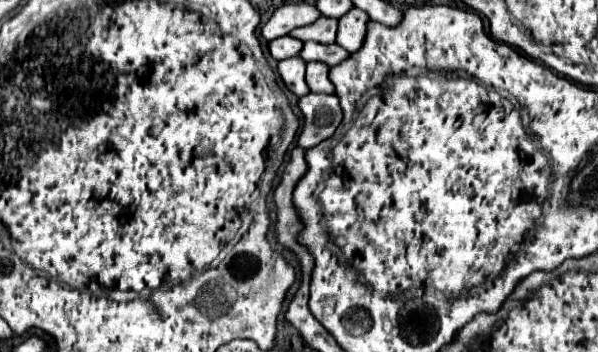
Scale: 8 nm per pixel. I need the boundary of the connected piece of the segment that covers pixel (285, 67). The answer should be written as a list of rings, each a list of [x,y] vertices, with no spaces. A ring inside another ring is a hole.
[[[290,57],[290,59],[284,59],[278,63],[278,73],[280,77],[284,79],[286,87],[296,93],[298,97],[306,95],[310,89],[304,81],[304,71],[306,71],[306,63],[302,57]]]

